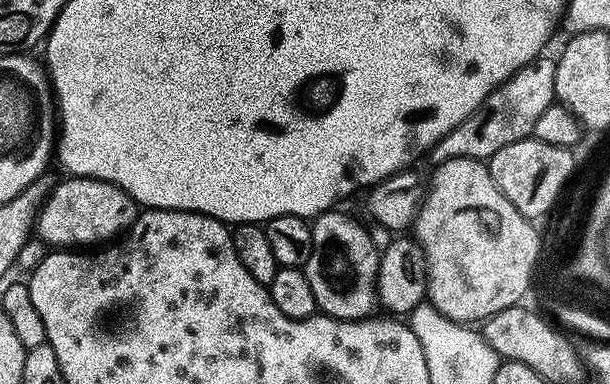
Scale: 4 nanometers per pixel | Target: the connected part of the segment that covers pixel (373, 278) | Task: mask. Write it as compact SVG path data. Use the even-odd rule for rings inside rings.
M329 209L310 223L313 252L305 273L320 311L329 318L354 322L356 318L369 318L376 313L381 250L378 245L375 247L370 232L357 219L341 211Z

